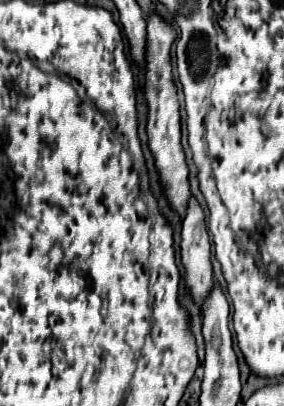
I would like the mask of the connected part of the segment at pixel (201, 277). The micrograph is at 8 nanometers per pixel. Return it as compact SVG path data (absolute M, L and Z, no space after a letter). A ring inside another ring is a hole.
M191 195L181 231L181 259L185 265L185 281L191 297L197 305L205 301L205 295L213 283L211 269L211 245L205 227L205 211Z

